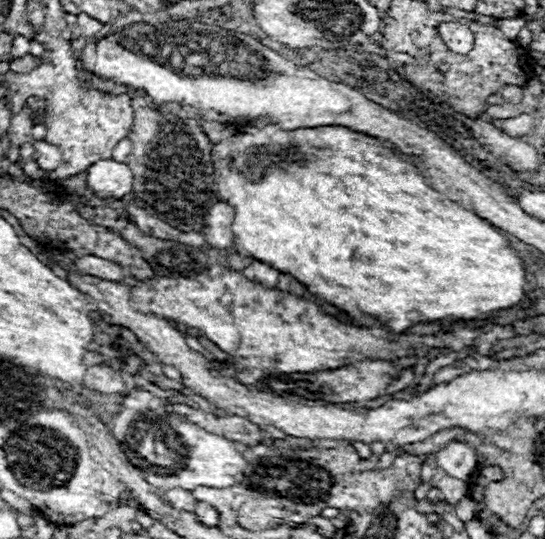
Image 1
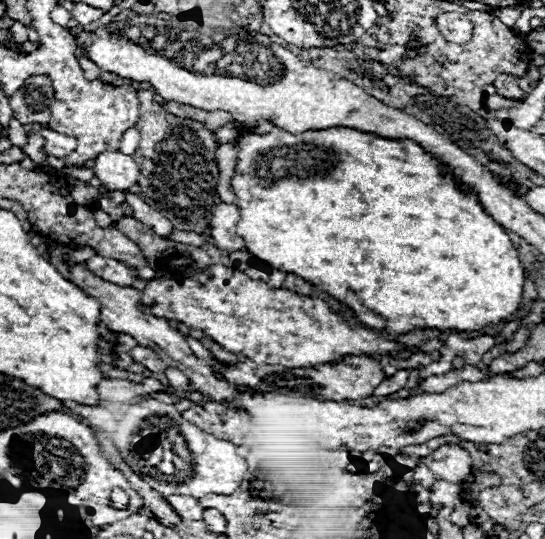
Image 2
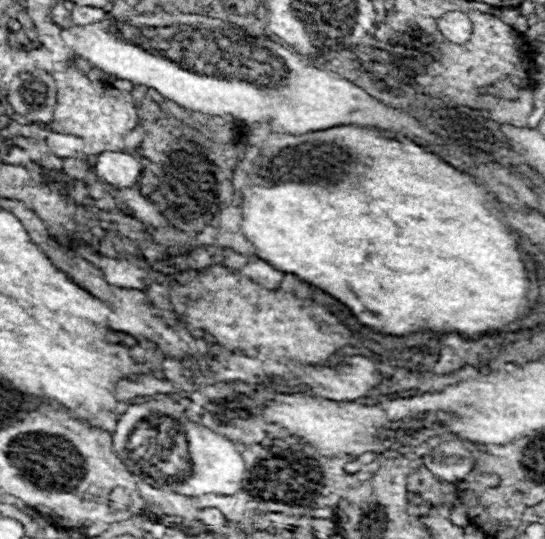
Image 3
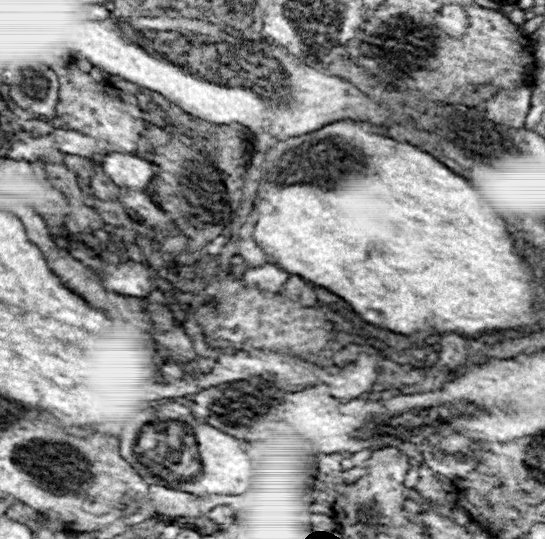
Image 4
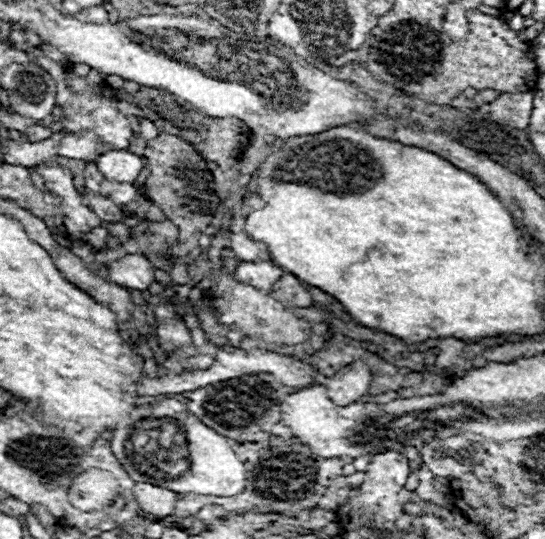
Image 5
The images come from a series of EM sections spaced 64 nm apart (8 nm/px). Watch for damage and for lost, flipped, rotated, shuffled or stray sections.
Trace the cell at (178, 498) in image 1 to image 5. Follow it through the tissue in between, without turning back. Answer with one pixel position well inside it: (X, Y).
(153, 501)

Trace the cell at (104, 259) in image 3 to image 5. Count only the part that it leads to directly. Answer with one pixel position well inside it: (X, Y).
(135, 271)

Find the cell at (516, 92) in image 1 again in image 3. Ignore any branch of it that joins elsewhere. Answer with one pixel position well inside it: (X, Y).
(505, 90)

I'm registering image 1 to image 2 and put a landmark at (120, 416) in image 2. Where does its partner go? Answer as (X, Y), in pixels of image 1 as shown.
(115, 407)

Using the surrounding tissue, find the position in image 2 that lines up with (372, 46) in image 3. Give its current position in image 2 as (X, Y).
(372, 46)

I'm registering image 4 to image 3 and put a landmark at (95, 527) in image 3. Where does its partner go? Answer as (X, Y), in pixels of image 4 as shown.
(106, 531)

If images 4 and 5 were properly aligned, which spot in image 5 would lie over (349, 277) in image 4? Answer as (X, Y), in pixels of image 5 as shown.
(346, 279)

